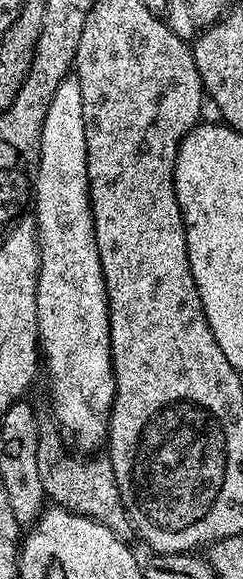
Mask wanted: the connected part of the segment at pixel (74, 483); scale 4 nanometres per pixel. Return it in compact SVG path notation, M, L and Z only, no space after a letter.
M39 432L36 464L40 471L40 483L44 483L47 498L59 509L67 509L69 513L91 517L96 523L112 530L117 537L129 538L132 533L130 520L120 499L120 491L116 487L116 475L112 471L109 456L95 456L90 459L95 459L95 461L90 461L85 465L82 462L85 460L81 456L69 457L65 448L67 449L67 446L62 440L61 433Z

